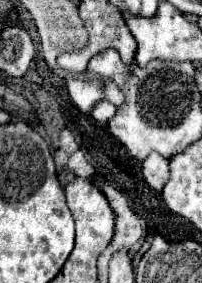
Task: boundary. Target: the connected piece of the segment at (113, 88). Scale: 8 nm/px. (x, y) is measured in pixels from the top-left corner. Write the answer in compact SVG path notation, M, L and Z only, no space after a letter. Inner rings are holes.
M113 82L105 84L104 91L106 95L105 99L107 99L107 101L111 101L113 105L117 105L117 107L125 101L123 91L121 91L121 89L119 89L119 87L117 87Z

